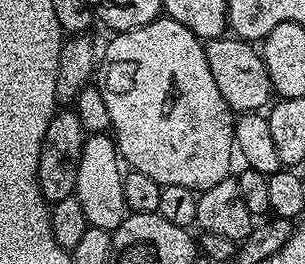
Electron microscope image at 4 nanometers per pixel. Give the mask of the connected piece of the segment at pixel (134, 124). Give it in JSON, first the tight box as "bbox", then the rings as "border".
{"bbox":[100,16,236,192],"border":[[[159,16],[135,30],[115,33],[113,37],[106,51],[100,54],[100,89],[121,161],[130,170],[152,176],[152,180],[162,186],[180,184],[180,188],[201,192],[212,188],[212,184],[220,184],[220,180],[231,173],[230,157],[236,154],[236,118],[224,96],[220,96],[216,80],[212,80],[206,46],[188,28],[184,28],[184,24],[165,16]]]}

